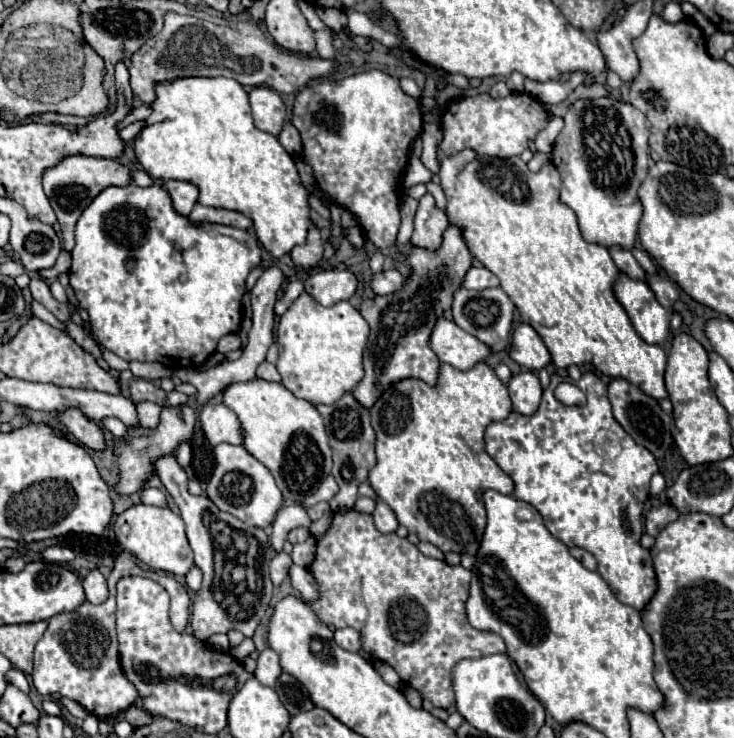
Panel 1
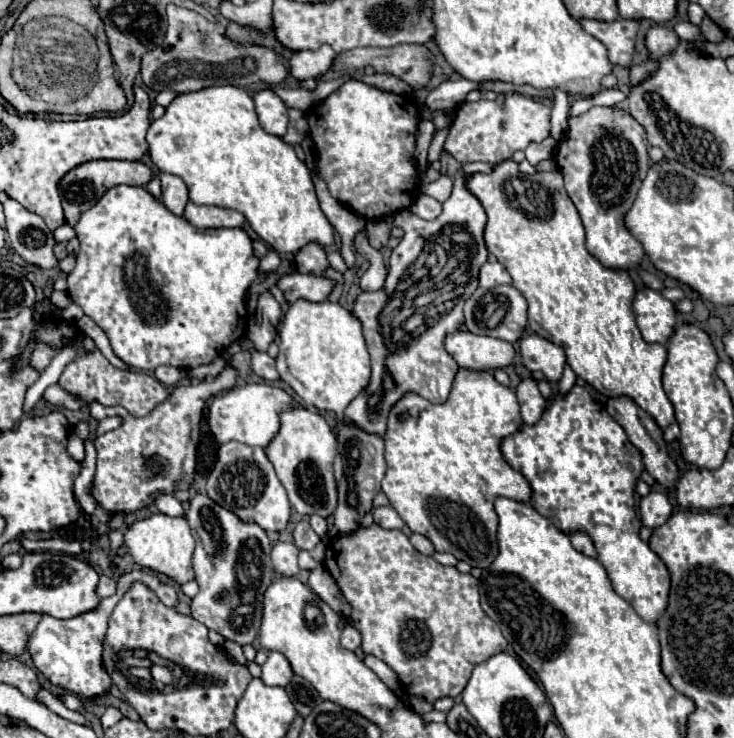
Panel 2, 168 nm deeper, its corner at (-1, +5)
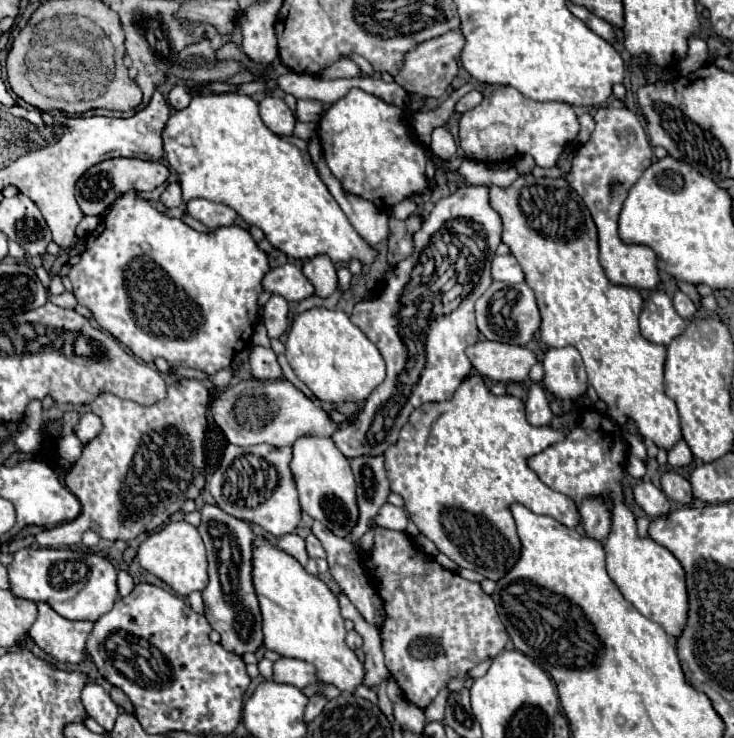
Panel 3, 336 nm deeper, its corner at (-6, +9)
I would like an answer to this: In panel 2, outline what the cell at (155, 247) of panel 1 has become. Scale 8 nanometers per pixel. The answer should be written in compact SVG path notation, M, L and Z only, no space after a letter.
M118 185L104 193L104 197L86 213L82 213L80 221L74 225L80 241L80 251L76 255L76 267L68 273L68 295L70 299L82 307L82 311L96 321L96 325L106 333L114 353L134 369L154 371L160 365L172 365L178 369L194 369L200 365L210 365L226 347L240 341L246 333L246 291L250 283L258 277L258 259L252 249L252 241L244 229L198 229L190 225L184 217L172 215L162 201L154 199L144 187Z

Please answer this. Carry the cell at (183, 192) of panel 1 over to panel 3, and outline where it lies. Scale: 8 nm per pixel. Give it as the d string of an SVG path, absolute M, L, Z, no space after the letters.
M171 179L167 189L163 191L161 195L161 203L165 207L179 207L183 203L183 197L181 197L181 183L177 179Z

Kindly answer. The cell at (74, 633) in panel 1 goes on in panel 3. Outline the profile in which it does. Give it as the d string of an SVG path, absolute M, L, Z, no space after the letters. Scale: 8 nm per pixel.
M37 603L39 615L29 637L55 661L81 665L87 651L87 637L93 631L93 621L69 621L57 615L47 603Z

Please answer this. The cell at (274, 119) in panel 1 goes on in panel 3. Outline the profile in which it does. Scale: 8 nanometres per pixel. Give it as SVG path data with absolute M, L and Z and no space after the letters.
M265 97L259 103L263 123L277 135L293 135L295 117L281 97Z

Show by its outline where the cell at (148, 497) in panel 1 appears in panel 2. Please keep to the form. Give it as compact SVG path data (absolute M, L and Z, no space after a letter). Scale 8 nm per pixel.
M160 495L154 505L158 507L160 513L170 515L170 517L184 517L184 515L186 515L182 503L180 503L174 495Z

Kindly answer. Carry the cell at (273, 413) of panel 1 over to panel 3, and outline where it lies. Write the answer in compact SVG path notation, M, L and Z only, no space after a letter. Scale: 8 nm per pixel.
M305 435L293 443L293 459L289 463L301 509L313 519L321 521L327 529L331 529L337 537L347 537L347 533L355 527L357 505L355 505L355 479L345 455L337 449L331 437Z

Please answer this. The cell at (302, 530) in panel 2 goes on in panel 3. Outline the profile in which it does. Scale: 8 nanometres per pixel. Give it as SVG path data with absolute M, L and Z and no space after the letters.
M309 533L309 535L305 537L305 543L307 543L307 553L309 553L309 557L325 557L325 549L323 549L321 541L319 541L313 533Z

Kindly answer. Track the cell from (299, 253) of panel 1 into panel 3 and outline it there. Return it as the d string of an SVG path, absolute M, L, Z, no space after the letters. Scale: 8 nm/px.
M327 255L303 261L305 277L315 285L315 295L329 297L337 289L337 267Z

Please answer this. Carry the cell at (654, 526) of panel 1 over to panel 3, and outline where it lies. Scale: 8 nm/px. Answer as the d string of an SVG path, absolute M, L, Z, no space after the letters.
M649 481L637 483L635 489L633 489L633 495L635 495L637 505L639 505L651 519L661 517L661 515L667 515L669 509L671 509L671 503L669 503L669 499L665 497L665 493L663 493L659 487L655 487L653 483L649 483Z

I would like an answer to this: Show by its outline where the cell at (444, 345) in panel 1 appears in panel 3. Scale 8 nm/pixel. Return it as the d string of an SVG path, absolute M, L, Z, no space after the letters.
M479 339L475 345L469 345L465 353L479 375L501 383L525 381L537 361L533 351L525 347L489 339Z

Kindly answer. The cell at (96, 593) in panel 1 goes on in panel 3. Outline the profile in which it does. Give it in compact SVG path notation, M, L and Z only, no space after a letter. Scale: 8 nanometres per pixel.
M119 571L119 573L117 573L117 587L119 587L119 595L121 595L121 597L125 597L127 593L131 593L131 589L133 589L133 579L131 579L131 575L129 575L127 571Z

